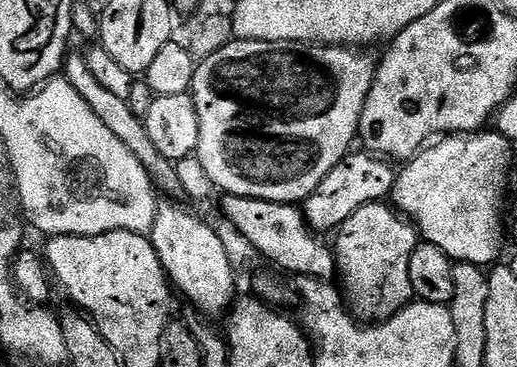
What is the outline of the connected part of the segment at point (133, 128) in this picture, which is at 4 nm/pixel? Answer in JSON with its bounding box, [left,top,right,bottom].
[61,53,183,191]

